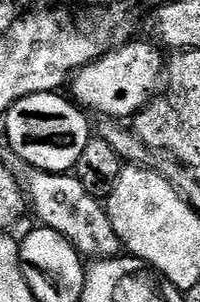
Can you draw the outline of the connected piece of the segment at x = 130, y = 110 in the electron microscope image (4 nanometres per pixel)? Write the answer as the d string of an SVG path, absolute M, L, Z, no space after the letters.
M138 42L126 43L123 47L109 51L95 63L81 67L68 87L73 102L87 112L95 111L98 115L106 115L102 117L110 121L129 120L145 109L164 83L164 51L153 42Z

